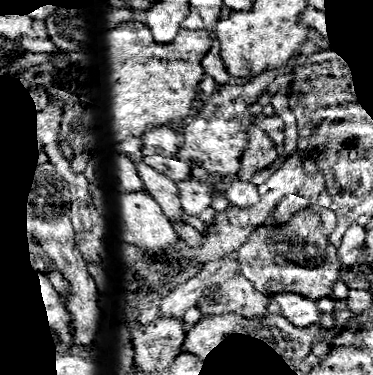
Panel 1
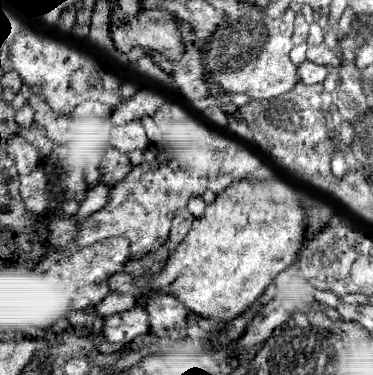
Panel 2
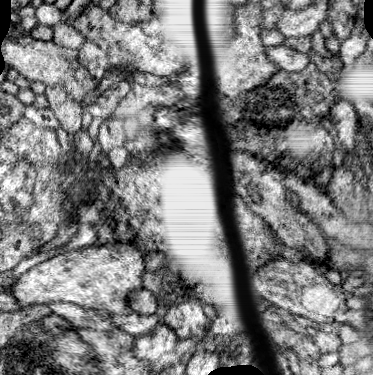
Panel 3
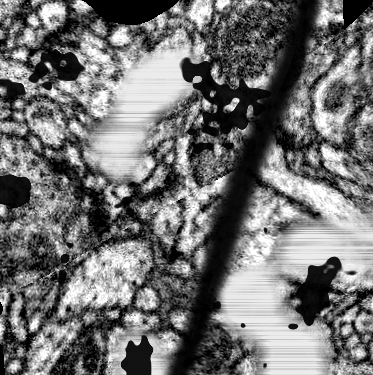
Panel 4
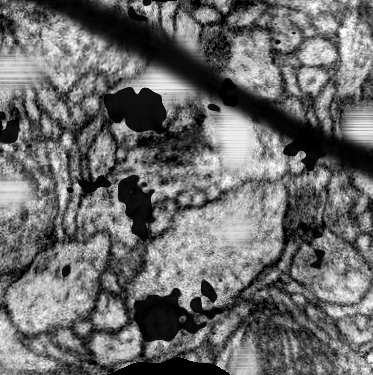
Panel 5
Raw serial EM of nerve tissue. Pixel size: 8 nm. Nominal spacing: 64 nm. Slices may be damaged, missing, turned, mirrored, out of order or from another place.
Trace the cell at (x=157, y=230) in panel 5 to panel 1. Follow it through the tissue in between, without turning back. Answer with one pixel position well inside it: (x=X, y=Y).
(x=158, y=142)

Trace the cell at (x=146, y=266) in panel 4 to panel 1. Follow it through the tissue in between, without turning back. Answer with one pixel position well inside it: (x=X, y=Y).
(x=260, y=39)

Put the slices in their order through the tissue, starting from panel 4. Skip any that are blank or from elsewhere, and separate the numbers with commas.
4, 3, 2, 5, 1

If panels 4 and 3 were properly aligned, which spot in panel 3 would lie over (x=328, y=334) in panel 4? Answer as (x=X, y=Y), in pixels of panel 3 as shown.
(x=307, y=358)

